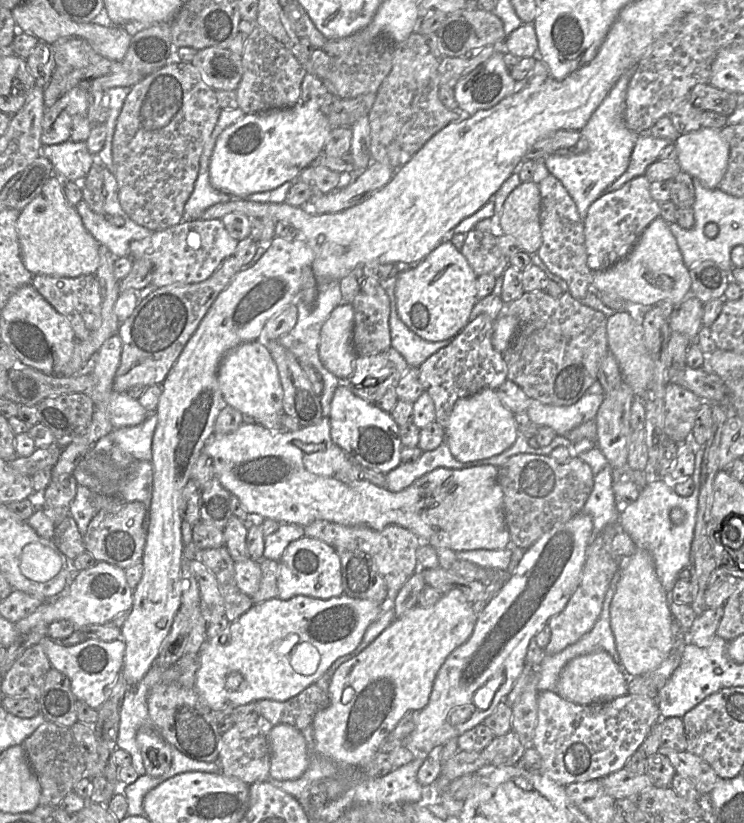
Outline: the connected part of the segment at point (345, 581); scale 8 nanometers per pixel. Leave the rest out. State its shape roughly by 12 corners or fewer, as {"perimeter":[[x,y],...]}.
{"perimeter":[[334,548],[343,595],[381,605],[388,588],[372,558]]}

